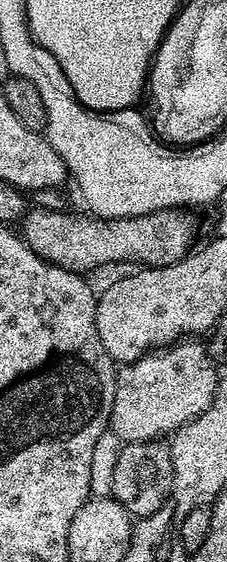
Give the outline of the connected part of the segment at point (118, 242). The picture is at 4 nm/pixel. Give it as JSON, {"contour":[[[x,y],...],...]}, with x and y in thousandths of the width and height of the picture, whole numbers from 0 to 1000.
{"contour":[[[137,370],[93,391],[101,429],[216,468],[352,488],[383,488],[396,477],[445,477],[463,470],[524,470],[537,463],[581,463],[595,473],[758,470],[828,454],[863,432],[859,391],[841,386],[855,383],[824,374],[731,370],[665,377],[652,384],[511,391],[449,391],[414,381],[352,377]]]}

